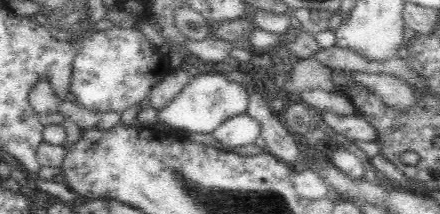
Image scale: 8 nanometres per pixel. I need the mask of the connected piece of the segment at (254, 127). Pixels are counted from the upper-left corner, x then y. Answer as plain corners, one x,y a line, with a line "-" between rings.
246,113
229,118
212,132
218,145
226,150
232,150
246,144
255,144
255,140
260,137
260,134
261,123

